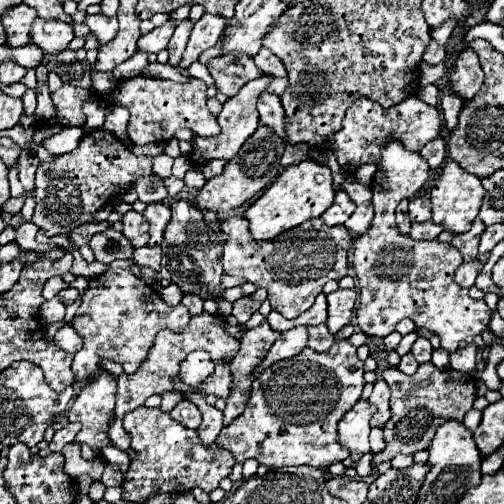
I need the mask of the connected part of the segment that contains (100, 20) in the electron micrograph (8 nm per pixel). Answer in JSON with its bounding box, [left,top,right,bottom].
[84,14,118,46]

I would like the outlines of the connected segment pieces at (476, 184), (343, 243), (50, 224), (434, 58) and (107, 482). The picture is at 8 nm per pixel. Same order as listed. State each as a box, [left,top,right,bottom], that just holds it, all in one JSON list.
[[430,160,484,234],[220,216,352,318],[32,130,152,236],[424,42,446,64],[102,466,124,486]]

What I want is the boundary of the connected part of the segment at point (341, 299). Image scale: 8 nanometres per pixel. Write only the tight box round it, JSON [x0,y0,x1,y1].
[328,290,356,334]

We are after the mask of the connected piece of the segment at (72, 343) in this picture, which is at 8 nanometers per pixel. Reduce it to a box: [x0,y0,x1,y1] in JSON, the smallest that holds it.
[54,324,82,354]

